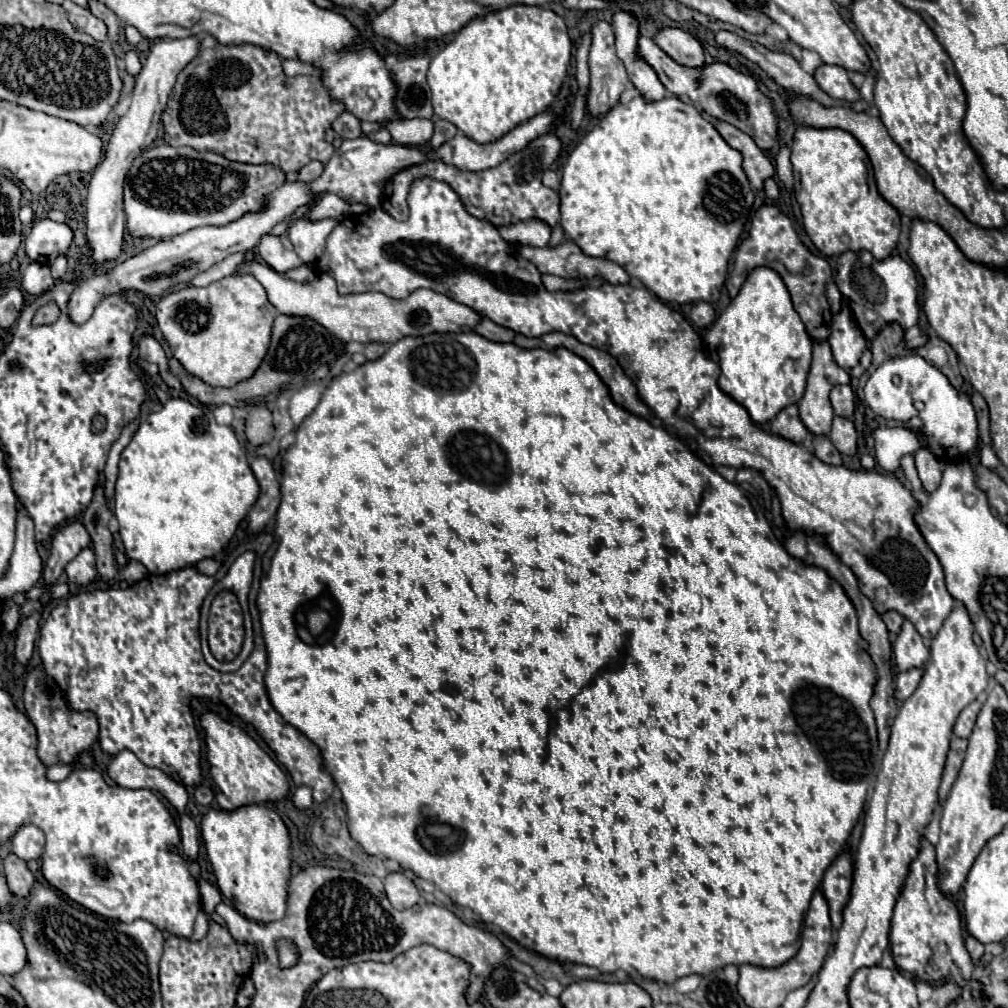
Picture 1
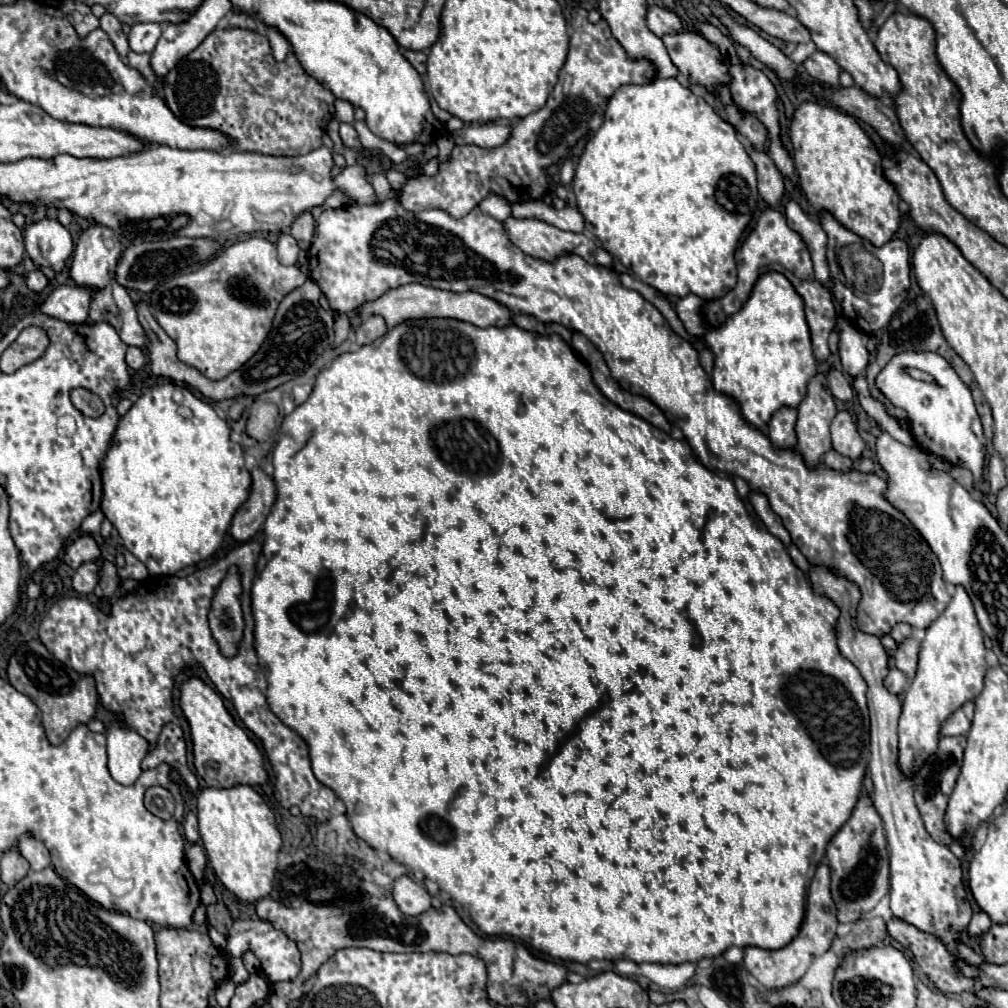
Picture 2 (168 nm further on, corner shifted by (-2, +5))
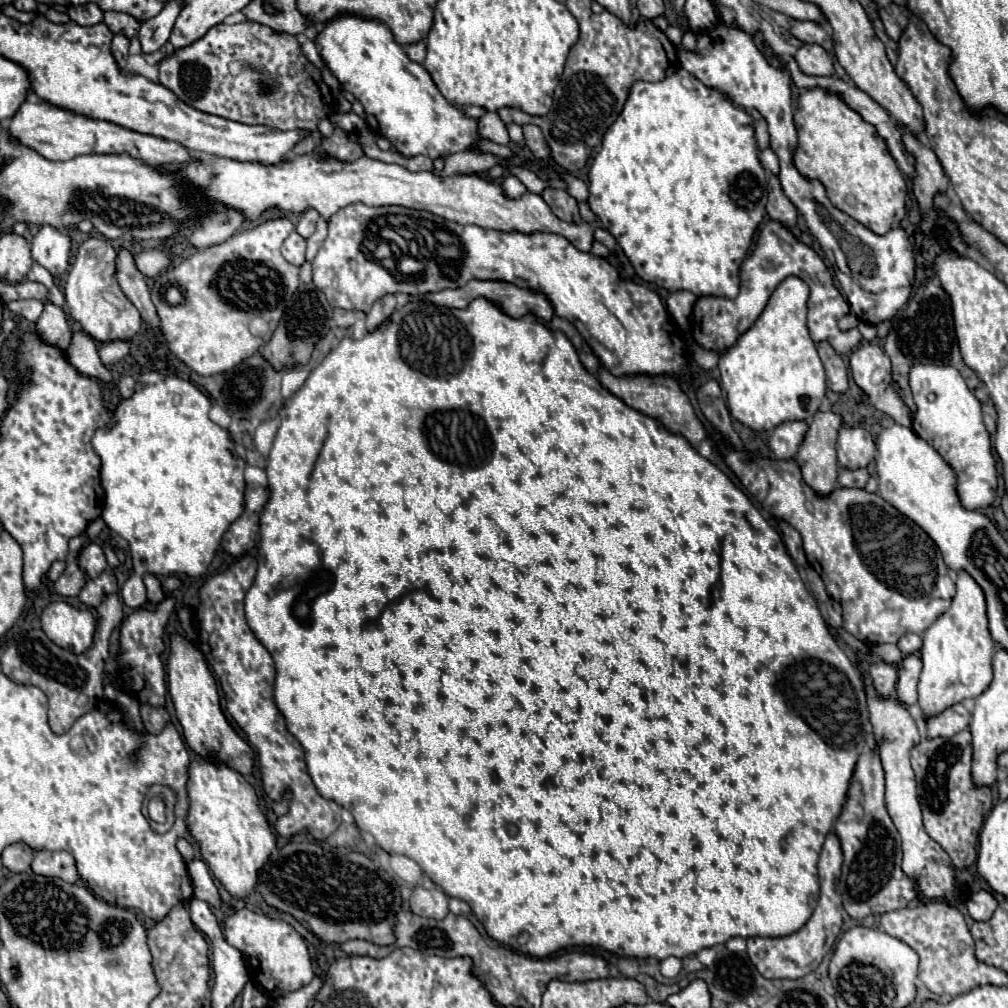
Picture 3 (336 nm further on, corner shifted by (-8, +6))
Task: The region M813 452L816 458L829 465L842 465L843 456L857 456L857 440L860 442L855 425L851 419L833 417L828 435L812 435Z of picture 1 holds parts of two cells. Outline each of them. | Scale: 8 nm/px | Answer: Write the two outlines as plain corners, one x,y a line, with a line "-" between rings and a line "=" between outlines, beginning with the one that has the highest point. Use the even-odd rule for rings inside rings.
840,416
833,417
831,431
828,434
829,441
833,443
835,449
842,456
857,456
857,440
860,442
855,425
851,419
842,418
=
812,435
813,452
816,458
829,465
842,465
843,456
835,449
833,443
829,441
828,435

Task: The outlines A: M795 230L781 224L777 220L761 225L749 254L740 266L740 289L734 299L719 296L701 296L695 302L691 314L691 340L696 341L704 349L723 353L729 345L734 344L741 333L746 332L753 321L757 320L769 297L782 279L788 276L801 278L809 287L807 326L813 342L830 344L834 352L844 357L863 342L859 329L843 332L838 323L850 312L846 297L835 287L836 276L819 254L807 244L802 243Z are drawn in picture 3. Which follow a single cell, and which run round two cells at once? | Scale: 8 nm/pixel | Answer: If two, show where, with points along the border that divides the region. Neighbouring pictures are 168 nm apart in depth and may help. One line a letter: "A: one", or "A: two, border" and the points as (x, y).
A: one

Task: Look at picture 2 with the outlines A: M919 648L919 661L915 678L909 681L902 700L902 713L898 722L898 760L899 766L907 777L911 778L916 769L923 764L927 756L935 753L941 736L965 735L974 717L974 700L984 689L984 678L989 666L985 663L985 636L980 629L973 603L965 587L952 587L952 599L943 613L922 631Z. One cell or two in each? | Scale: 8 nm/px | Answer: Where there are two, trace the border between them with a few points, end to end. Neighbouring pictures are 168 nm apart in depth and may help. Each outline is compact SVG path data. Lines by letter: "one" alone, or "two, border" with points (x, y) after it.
A: two, border (973, 702), (971, 700), (966, 701), (942, 723), (939, 731), (941, 735)

